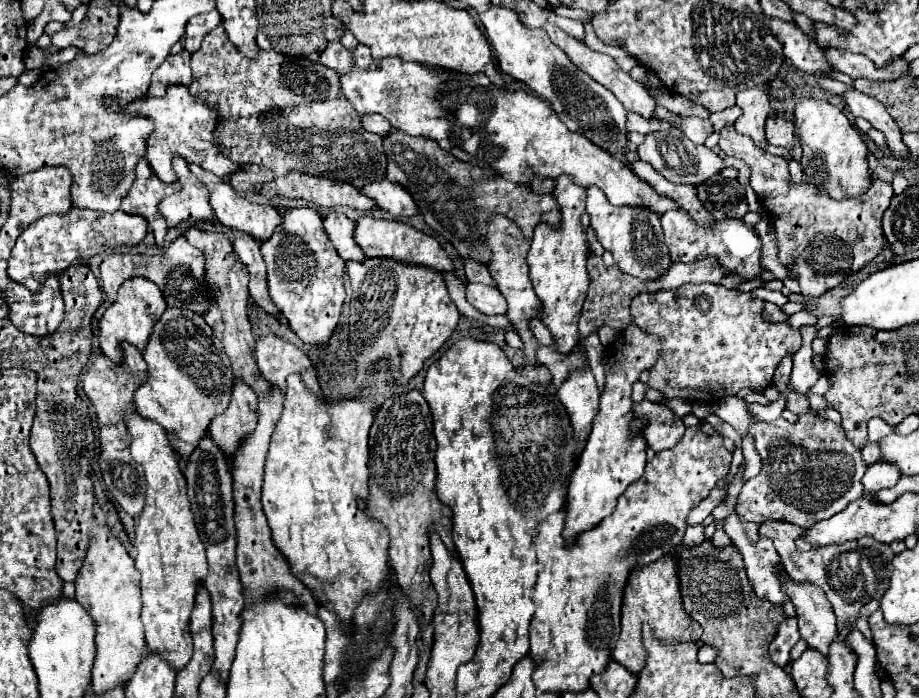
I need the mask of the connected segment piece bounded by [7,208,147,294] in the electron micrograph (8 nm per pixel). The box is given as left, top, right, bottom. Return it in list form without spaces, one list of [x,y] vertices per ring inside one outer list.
[[[71,208],[65,216],[45,216],[31,224],[17,240],[9,266],[7,276],[29,288],[31,292],[39,292],[47,276],[59,276],[71,264],[85,264],[87,258],[99,254],[105,248],[119,248],[119,246],[135,246],[147,234],[147,220],[143,216],[131,216],[123,210],[113,214],[95,212],[95,210],[79,210]]]

